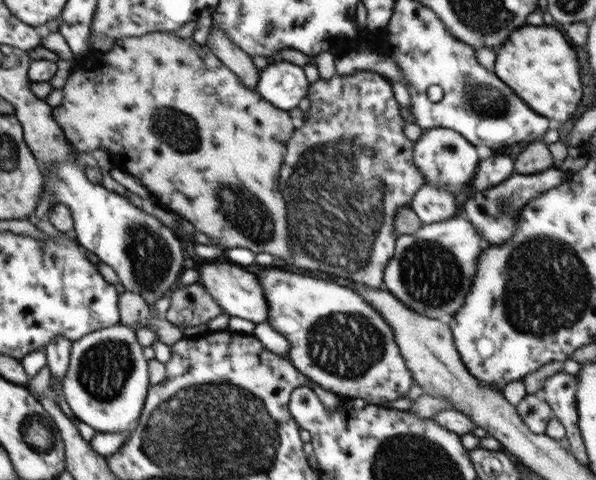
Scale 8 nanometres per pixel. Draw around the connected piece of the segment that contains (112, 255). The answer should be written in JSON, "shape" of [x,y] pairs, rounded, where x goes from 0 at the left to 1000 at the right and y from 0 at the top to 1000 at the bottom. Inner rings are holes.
{"shape":[[[111,331],[89,352],[70,352],[70,360],[77,388],[72,390],[60,452],[72,456],[87,421],[112,427],[122,444],[124,498],[159,527],[171,548],[188,556],[211,606],[237,615],[250,633],[285,613],[307,569],[309,544],[305,506],[289,477],[225,429],[211,408],[185,400],[168,381],[151,381],[141,346],[128,333]]]}

